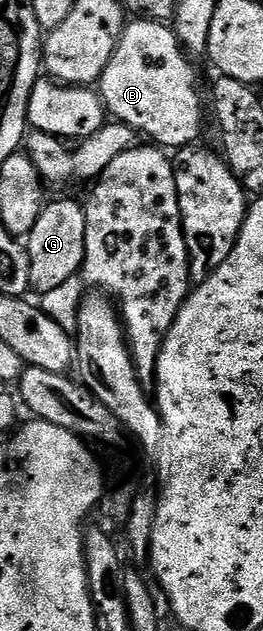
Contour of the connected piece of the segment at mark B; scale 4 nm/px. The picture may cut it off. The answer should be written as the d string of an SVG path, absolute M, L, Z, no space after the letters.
M133 20L126 25L117 51L101 73L99 93L106 111L116 121L123 122L138 135L146 134L162 148L184 148L198 141L201 121L207 118L207 106L201 103L201 86L197 83L197 70L188 54L181 48L181 42L173 33L172 25L152 20Z

